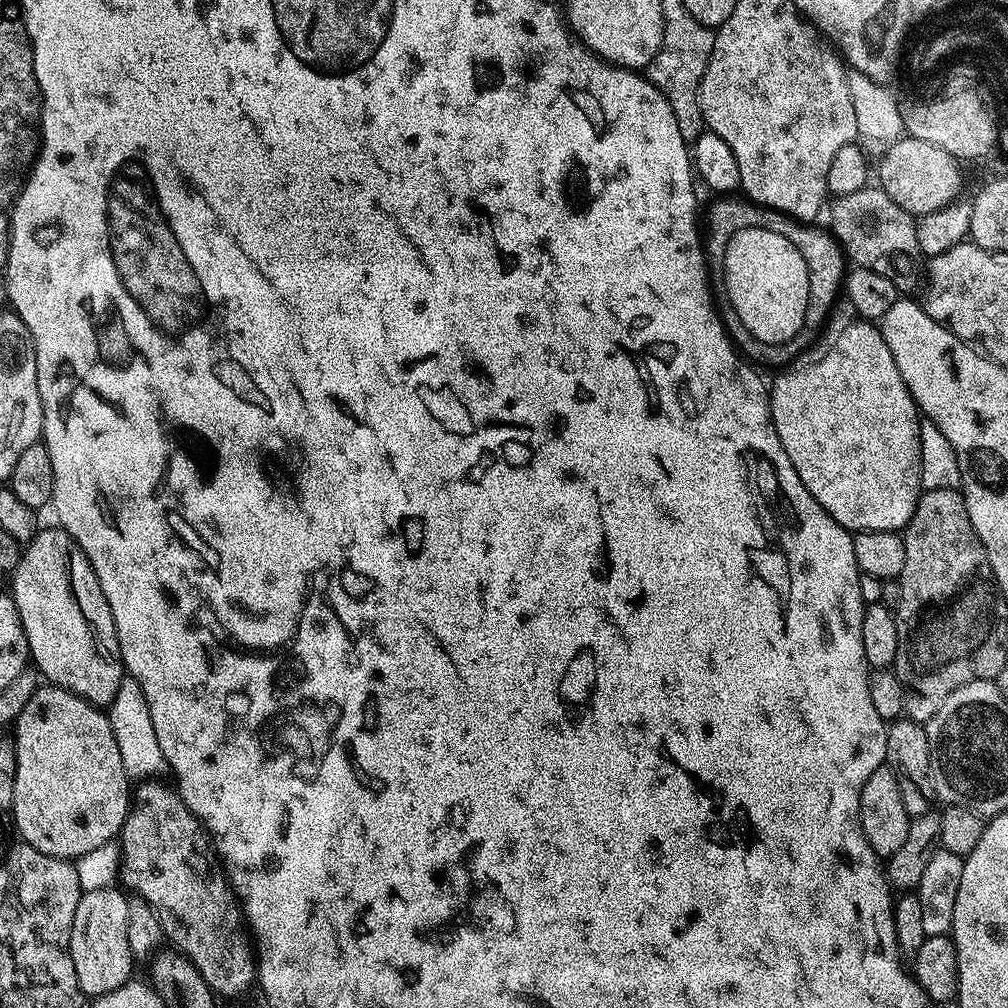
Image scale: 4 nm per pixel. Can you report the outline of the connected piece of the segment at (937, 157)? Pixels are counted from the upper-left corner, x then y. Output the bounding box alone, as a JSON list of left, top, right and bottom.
[879,135,962,218]

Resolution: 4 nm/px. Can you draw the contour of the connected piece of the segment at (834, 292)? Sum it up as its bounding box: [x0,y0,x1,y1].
[702,198,846,334]

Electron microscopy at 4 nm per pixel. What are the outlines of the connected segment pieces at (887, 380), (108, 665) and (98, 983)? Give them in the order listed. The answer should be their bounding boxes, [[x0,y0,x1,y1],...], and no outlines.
[[770,322,921,532],[10,526,125,710],[70,886,134,998]]

